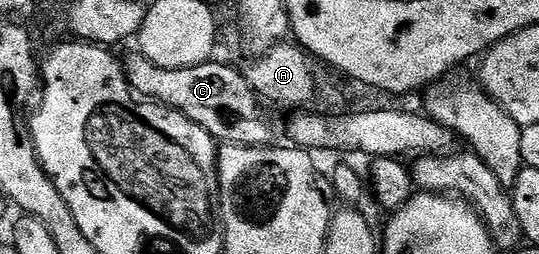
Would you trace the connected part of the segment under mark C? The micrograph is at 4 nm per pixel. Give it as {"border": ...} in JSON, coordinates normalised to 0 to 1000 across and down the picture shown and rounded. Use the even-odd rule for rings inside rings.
{"border":[[[249,209],[230,220],[228,260],[241,343],[256,378],[276,398],[289,398],[338,437],[354,476],[362,476],[404,567],[434,563],[460,579],[497,579],[508,559],[506,484],[492,457],[486,394],[468,335],[455,315],[445,276],[423,264],[417,248],[390,240],[334,264],[302,272],[288,256],[269,217]]]}

